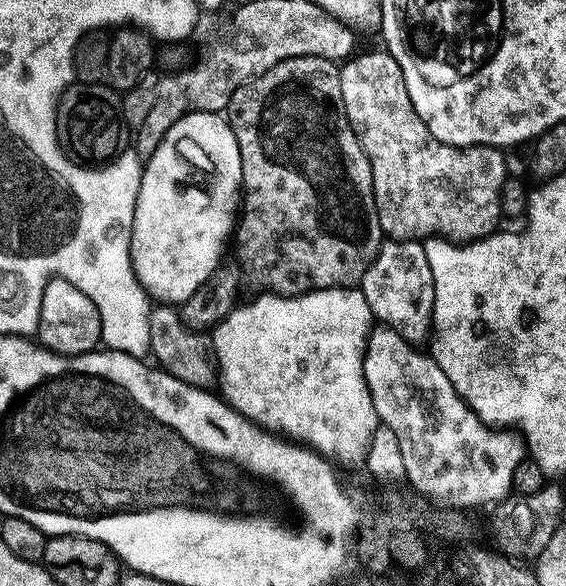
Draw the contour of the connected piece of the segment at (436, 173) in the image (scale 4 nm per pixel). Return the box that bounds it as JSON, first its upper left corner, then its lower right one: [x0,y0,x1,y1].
[340,52,506,240]

